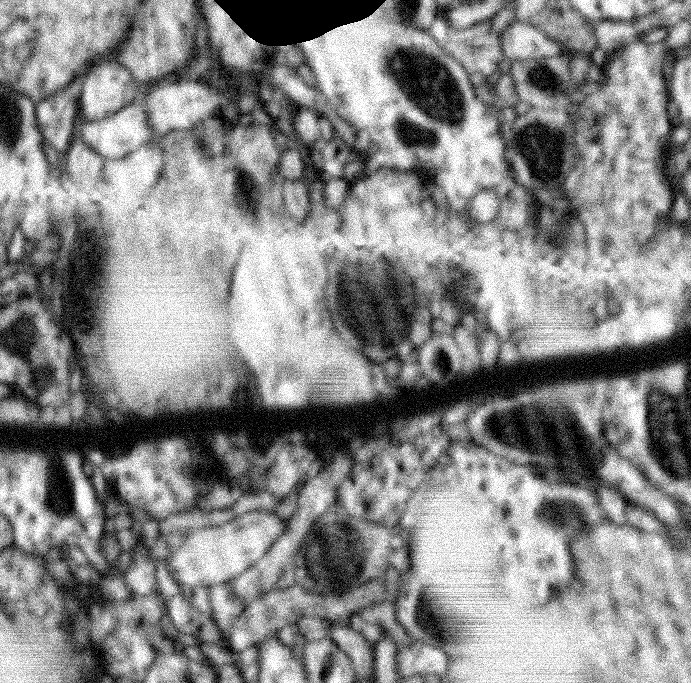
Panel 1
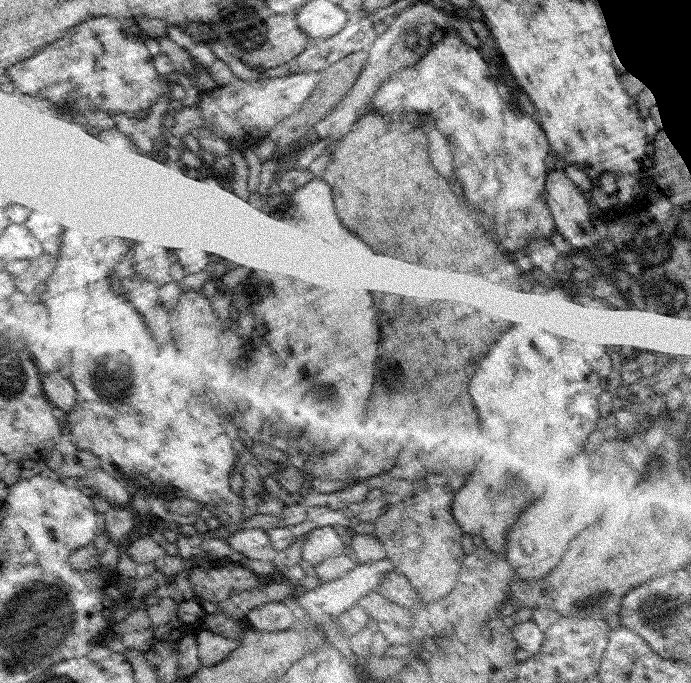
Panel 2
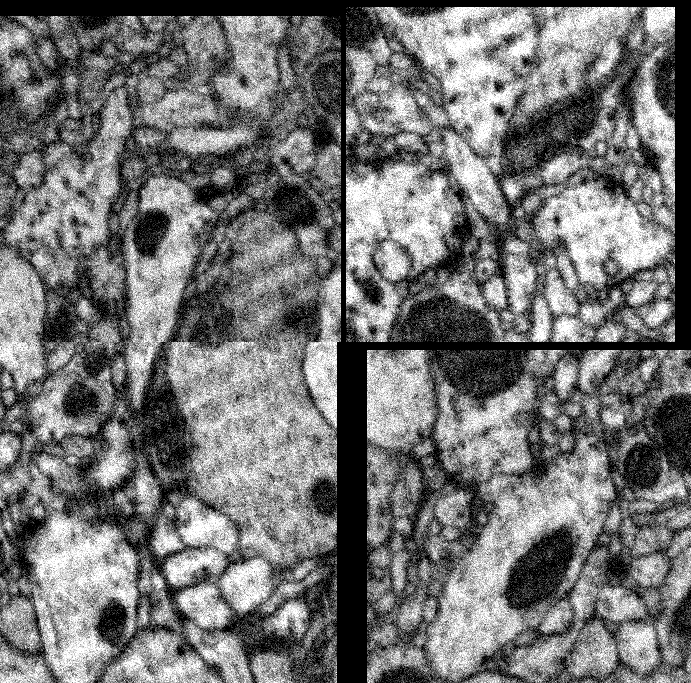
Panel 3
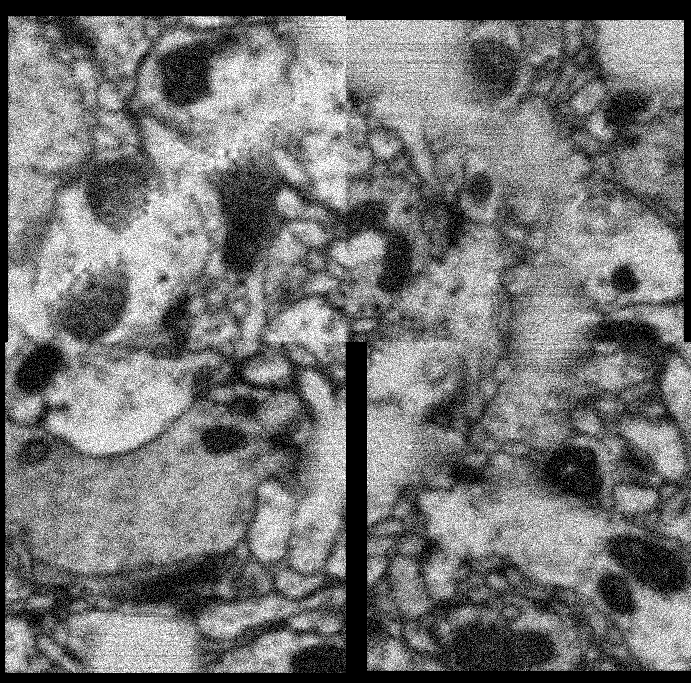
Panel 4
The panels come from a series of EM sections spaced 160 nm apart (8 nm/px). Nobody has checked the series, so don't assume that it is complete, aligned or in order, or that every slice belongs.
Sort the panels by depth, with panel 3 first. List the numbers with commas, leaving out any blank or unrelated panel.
3, 1, 4, 2

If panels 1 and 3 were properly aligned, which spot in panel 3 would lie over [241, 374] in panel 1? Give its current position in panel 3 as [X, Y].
[302, 335]

